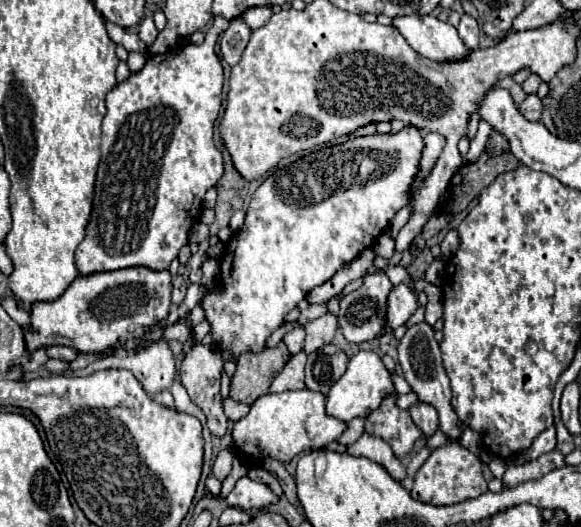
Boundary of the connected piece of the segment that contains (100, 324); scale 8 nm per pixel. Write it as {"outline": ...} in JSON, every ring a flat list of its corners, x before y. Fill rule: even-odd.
{"outline":[[121,268,121,272,93,272,93,276,77,276,73,284,55,302,37,302,31,310,33,332,25,332,29,350,37,350,49,344,71,346,79,352,103,352,119,342,127,342,149,332,157,322,167,318,171,306,171,274,153,272,151,268]]}

